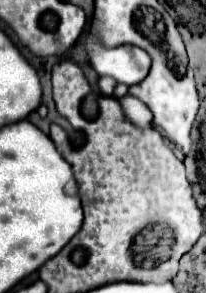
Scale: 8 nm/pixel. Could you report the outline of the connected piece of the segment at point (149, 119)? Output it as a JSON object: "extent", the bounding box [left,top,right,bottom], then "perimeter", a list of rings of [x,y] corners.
{"extent":[119,94,153,128],"perimeter":[[[131,94],[119,98],[119,104],[123,108],[125,118],[129,118],[129,122],[133,122],[133,126],[137,126],[137,128],[153,126],[153,114],[149,114],[149,108],[145,104],[137,102],[137,98],[131,98]]]}

